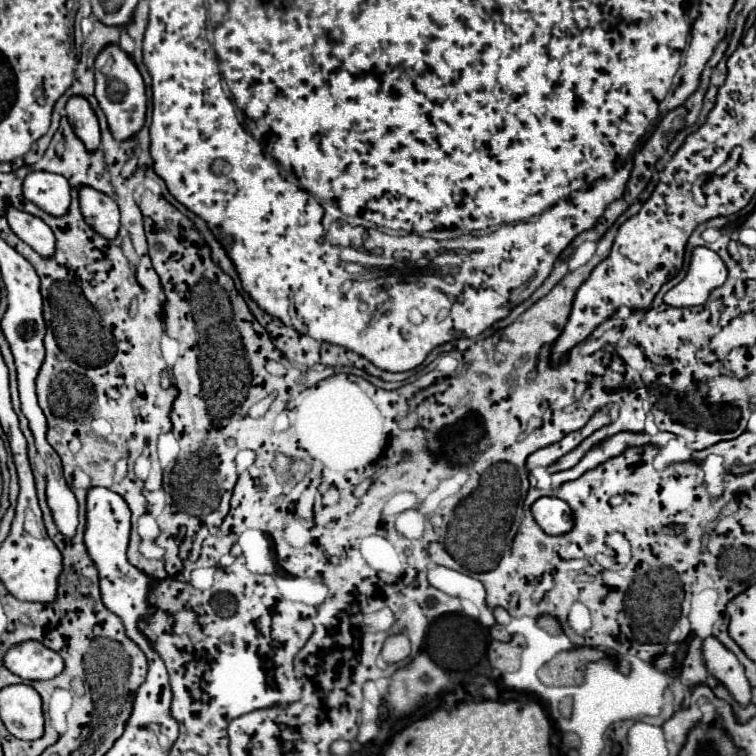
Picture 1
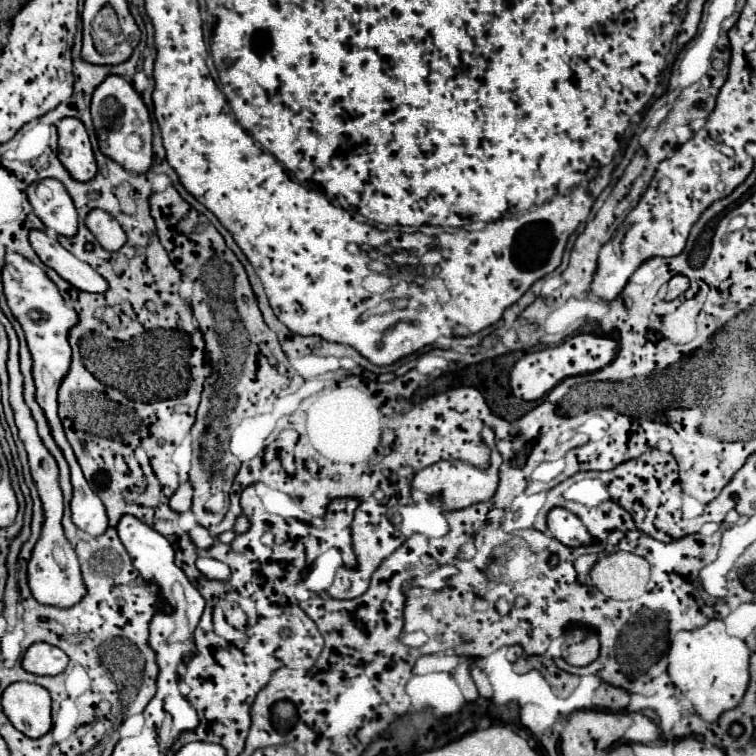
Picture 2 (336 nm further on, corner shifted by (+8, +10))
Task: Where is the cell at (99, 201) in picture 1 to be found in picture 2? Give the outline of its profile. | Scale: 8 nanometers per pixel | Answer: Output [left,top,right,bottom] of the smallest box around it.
[87,209,127,251]

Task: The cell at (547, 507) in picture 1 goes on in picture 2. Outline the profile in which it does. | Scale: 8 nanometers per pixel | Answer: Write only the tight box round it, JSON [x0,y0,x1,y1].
[547,507,595,547]

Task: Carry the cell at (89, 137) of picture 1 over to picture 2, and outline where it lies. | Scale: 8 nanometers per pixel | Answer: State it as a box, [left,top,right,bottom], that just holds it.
[59,117,97,181]

